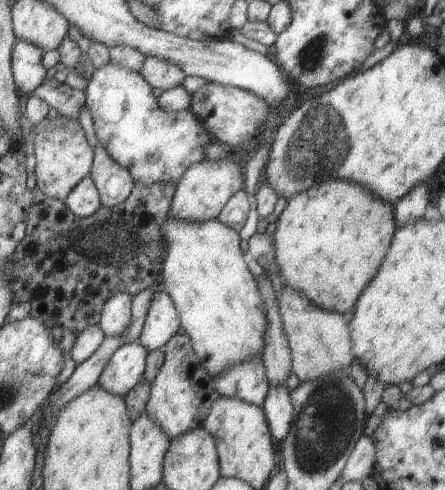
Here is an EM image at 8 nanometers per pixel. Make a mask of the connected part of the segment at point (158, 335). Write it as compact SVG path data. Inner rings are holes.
M158 287L151 301L138 340L148 351L162 350L164 344L179 332L180 316L169 293Z

